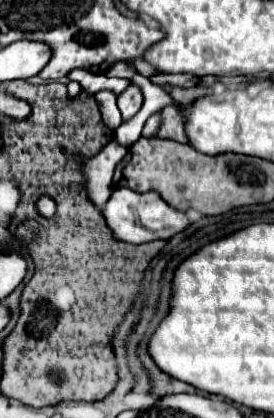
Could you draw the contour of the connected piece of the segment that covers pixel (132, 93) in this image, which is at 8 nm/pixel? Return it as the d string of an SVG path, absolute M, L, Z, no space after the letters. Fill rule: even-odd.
M129 85L129 87L117 97L117 101L119 101L119 109L121 109L123 119L131 119L131 117L141 109L141 105L143 105L143 93L141 93L139 87Z

